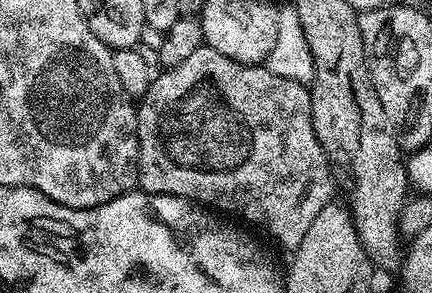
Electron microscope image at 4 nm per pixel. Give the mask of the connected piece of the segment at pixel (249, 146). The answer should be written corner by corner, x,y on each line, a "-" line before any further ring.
202,45
188,56
188,60
180,60
180,64
163,69
162,75
155,77
147,92
137,103
138,111
138,181
137,185
148,194
176,194
189,198
207,208
213,208
227,215
239,214
258,226
263,226
278,242
283,242
287,248
293,248
304,240
304,232
308,232
308,224
316,220
320,208
331,205
330,193
334,190
334,178
330,175
332,163
326,157
320,140
316,140
316,132
312,124
310,111
310,92
303,83
288,80
284,76
276,76
266,65
249,66
236,60
228,60
228,56
220,56
216,48

